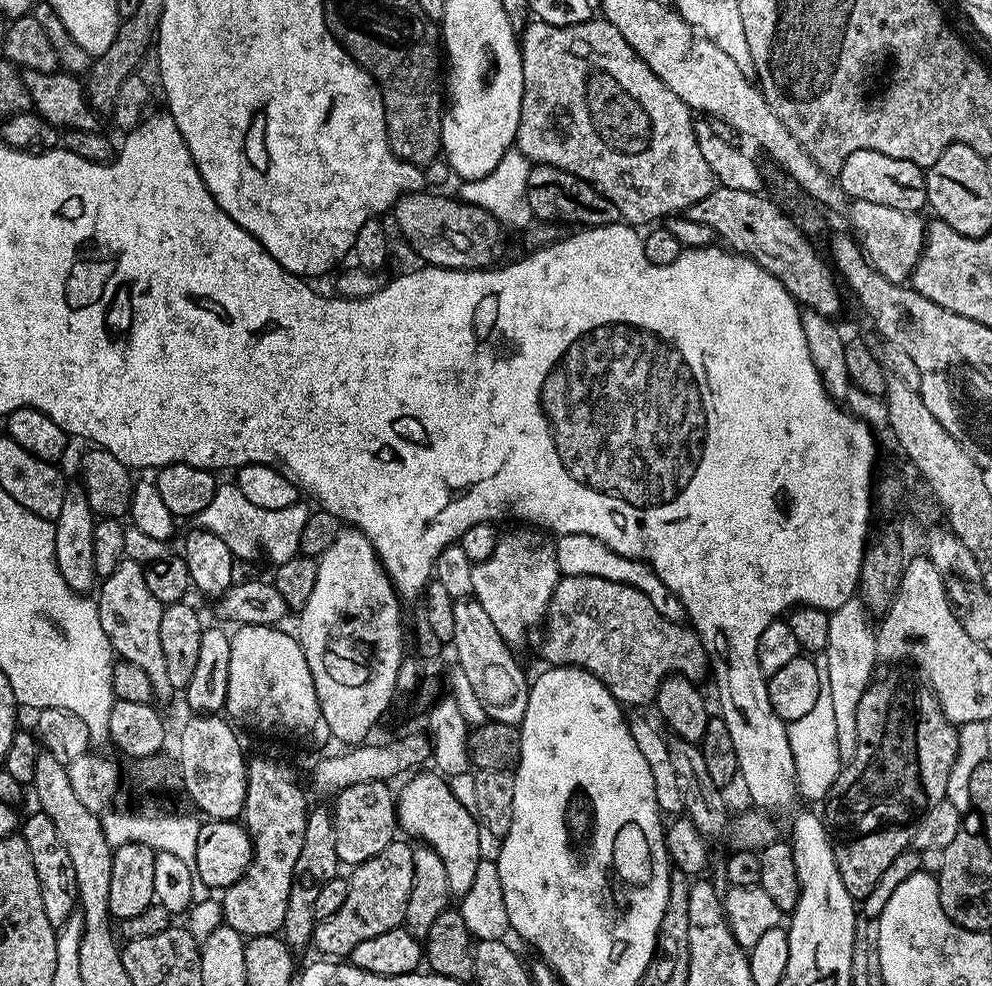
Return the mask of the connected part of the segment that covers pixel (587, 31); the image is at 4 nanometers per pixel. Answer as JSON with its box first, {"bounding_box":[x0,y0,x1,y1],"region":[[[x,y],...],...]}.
{"bounding_box":[515,18,717,226],"region":[[[593,18],[578,26],[550,26],[546,22],[533,19],[524,27],[518,43],[522,58],[524,89],[515,147],[533,165],[554,166],[558,170],[566,170],[582,178],[587,184],[594,185],[599,192],[606,194],[606,198],[610,198],[610,202],[614,202],[614,206],[618,206],[621,217],[633,226],[648,223],[651,225],[653,222],[660,222],[669,216],[683,213],[691,204],[706,198],[706,194],[710,194],[712,189],[717,187],[716,175],[710,170],[710,166],[706,166],[706,158],[702,158],[702,150],[698,150],[693,109],[688,108],[686,102],[682,102],[682,98],[678,98],[678,94],[674,94],[674,90],[670,90],[670,86],[666,86],[666,82],[658,78],[658,74],[654,74],[654,70],[650,70],[650,66],[632,49],[630,42],[626,42],[626,38],[618,34],[618,30],[609,20]]]}

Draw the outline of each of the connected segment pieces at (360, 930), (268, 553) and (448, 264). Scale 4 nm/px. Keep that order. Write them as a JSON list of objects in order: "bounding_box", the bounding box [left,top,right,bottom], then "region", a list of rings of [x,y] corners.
[{"bounding_box":[312,838,414,958],"region":[[[404,838],[392,840],[382,854],[374,854],[374,858],[351,869],[352,876],[347,877],[346,902],[342,902],[342,907],[330,914],[330,918],[317,920],[312,932],[312,944],[320,954],[328,958],[351,957],[358,942],[366,942],[366,938],[375,938],[377,934],[386,934],[386,930],[403,925],[410,890],[414,886],[413,845],[407,842]]]},{"bounding_box":[198,483,310,566],"region":[[[221,483],[216,489],[214,498],[210,498],[210,506],[202,510],[198,517],[199,527],[218,534],[230,546],[233,557],[244,560],[256,560],[265,556],[272,566],[282,562],[290,562],[290,558],[297,556],[300,550],[302,530],[306,526],[310,508],[304,502],[297,502],[286,506],[286,510],[262,510],[253,506],[242,498],[242,490],[236,488],[235,483]]]},{"bounding_box":[392,190,505,270],"region":[[[432,190],[400,196],[392,209],[394,220],[412,248],[425,265],[435,268],[488,270],[505,259],[505,229],[482,206],[462,199],[442,195]]]}]

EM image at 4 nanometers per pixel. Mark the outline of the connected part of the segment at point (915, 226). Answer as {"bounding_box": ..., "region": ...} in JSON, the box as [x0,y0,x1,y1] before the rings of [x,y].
{"bounding_box":[847,200,926,284],"region":[[[852,200],[847,208],[848,220],[852,223],[851,231],[858,237],[869,264],[890,283],[904,284],[911,277],[918,258],[924,252],[926,220],[923,220],[923,215],[894,210],[890,206],[881,206],[879,202],[865,200]]]}

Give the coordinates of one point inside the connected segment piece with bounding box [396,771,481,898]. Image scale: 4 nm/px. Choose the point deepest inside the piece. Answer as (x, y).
(427, 809)

